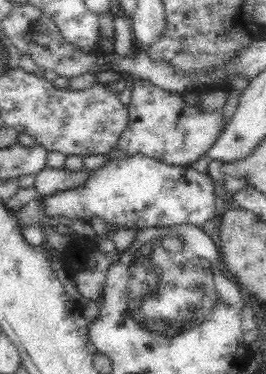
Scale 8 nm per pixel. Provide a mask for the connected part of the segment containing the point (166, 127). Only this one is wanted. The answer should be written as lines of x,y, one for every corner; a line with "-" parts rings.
137,79
130,84
132,96
127,127
115,147
105,154
108,159
143,154
168,165
189,166
203,156
219,137
223,123
219,110
203,113
199,110
199,103
186,105
182,93
165,91
146,79

